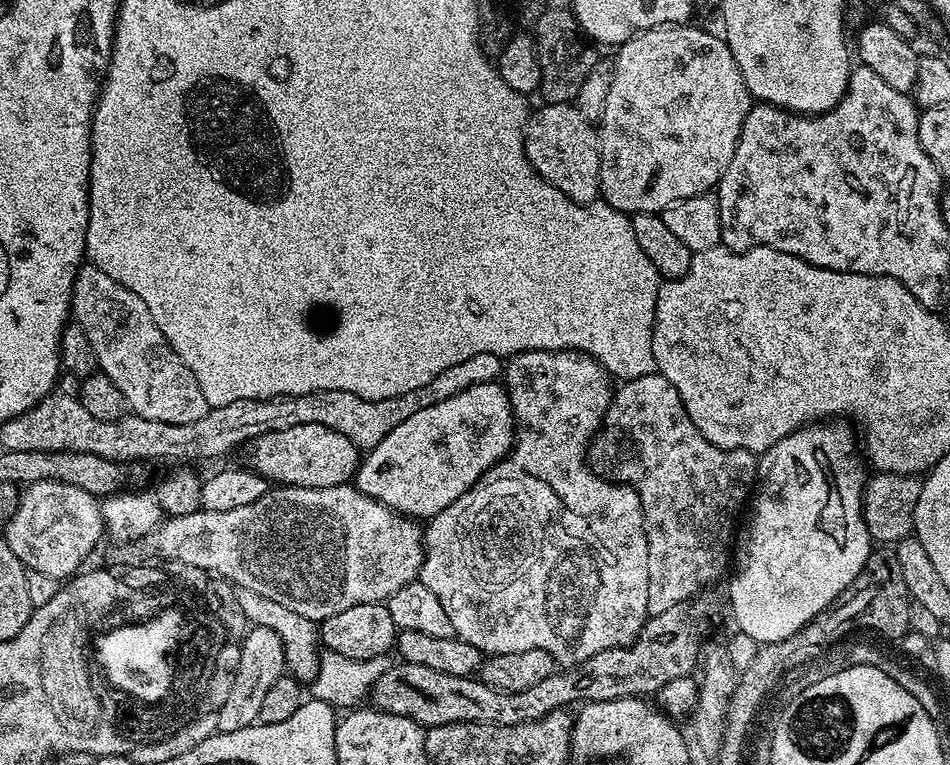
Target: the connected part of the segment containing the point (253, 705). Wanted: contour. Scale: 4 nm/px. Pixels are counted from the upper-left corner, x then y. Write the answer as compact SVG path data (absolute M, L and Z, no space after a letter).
M255 626L249 627L248 632L239 641L240 657L234 674L234 686L230 694L226 694L226 702L222 702L216 714L217 732L233 732L246 730L250 725L259 721L262 714L262 701L270 686L278 682L278 678L285 675L284 651L282 638L274 630L266 630Z

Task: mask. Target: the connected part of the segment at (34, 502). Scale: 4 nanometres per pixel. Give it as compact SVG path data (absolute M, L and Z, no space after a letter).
M39 480L21 491L19 506L4 531L7 545L25 568L59 581L66 580L85 565L84 560L104 538L103 505L81 487L57 480Z

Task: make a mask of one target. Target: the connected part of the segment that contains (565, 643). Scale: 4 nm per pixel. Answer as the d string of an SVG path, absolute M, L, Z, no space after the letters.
M575 350L519 352L503 365L502 383L508 393L508 400L512 403L512 415L516 417L516 439L512 451L498 461L466 495L427 521L423 529L424 561L418 580L426 586L426 590L430 590L430 594L434 594L434 598L438 598L438 602L442 602L442 610L446 610L446 615L450 618L453 633L461 640L470 642L470 646L478 646L481 654L497 656L522 650L546 650L557 665L578 666L586 658L602 650L625 648L626 645L633 644L636 635L644 628L644 621L649 617L650 570L642 502L628 484L617 484L608 478L603 480L583 464L590 441L599 433L604 415L608 412L614 384L608 371L593 356Z

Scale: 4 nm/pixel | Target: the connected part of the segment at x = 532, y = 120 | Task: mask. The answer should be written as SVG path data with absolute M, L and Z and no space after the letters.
M545 103L531 113L524 128L526 158L550 186L562 190L574 202L593 203L600 196L600 134L597 125L577 110L575 103Z

